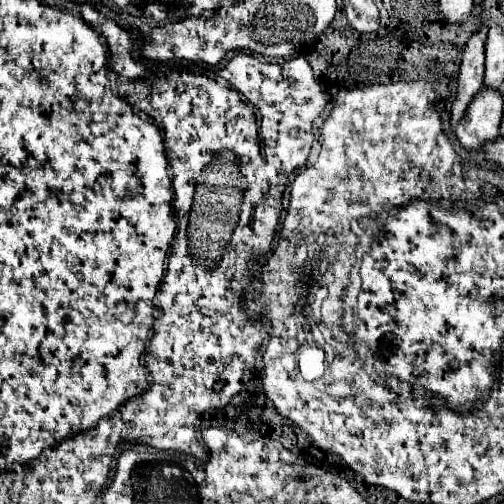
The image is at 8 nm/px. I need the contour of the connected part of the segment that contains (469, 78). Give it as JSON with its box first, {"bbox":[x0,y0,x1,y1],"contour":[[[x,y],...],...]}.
{"bbox":[451,26,487,128],"contour":[[[483,26],[477,34],[473,34],[469,38],[469,42],[467,42],[467,46],[463,50],[457,98],[453,100],[453,108],[451,108],[451,126],[453,128],[463,118],[463,114],[465,114],[469,102],[473,100],[473,96],[483,88],[485,38],[487,38],[487,28]]]}

